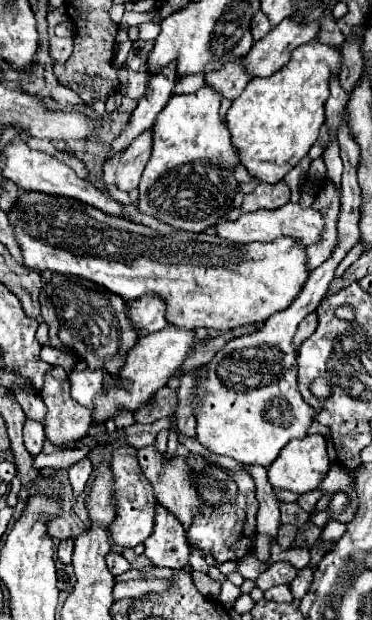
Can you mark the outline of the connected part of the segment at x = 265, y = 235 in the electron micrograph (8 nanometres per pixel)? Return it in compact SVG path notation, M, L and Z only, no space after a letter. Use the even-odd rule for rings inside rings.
M288 202L276 210L256 210L256 212L250 212L250 214L242 214L236 222L218 222L216 224L216 230L218 230L218 236L228 240L228 242L234 242L234 244L244 244L244 242L272 242L276 238L282 238L282 236L292 236L292 238L298 238L304 246L310 246L310 244L316 244L320 242L322 238L322 232L324 232L324 214L316 208L302 208L298 202Z

